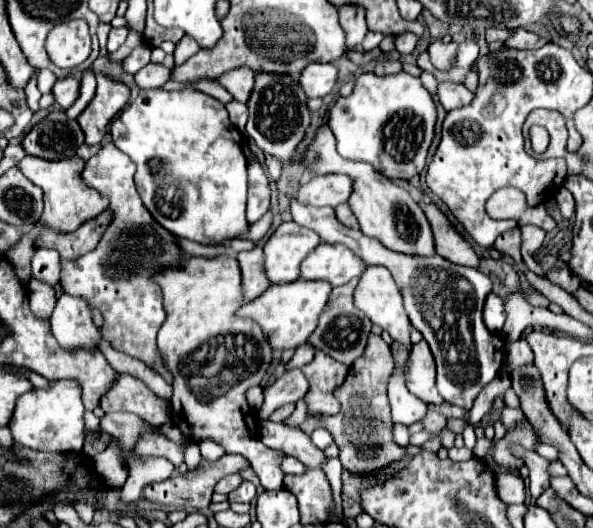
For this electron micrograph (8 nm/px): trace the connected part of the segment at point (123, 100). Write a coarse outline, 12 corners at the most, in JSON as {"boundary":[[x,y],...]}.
{"boundary":[[97,75],[97,93],[77,119],[87,145],[127,105],[129,89]]}

